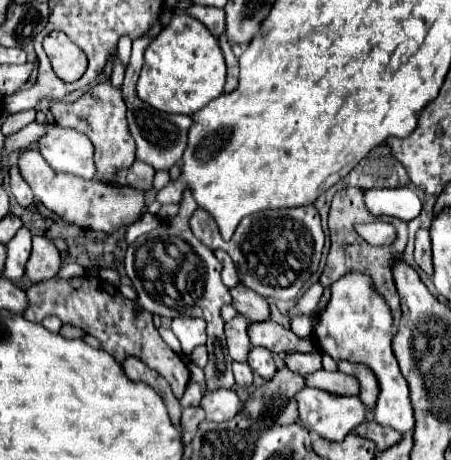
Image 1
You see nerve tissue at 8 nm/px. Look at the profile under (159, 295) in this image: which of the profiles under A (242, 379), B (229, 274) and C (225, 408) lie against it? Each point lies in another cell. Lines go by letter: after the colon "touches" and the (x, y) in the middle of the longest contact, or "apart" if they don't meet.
A: touches (233, 374)
B: touches (221, 270)
C: touches (218, 389)

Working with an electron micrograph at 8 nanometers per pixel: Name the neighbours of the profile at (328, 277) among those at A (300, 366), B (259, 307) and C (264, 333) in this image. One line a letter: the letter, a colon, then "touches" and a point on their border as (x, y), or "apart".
A: apart
B: apart
C: apart

